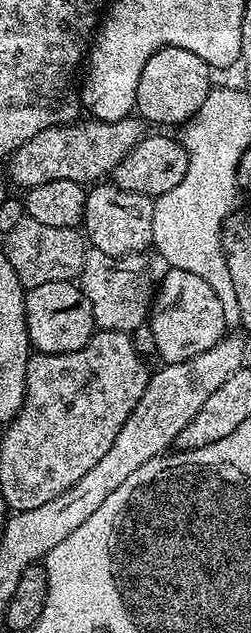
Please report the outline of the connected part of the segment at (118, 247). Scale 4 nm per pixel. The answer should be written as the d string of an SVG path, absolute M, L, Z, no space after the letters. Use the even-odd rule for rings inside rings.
M98 183L87 192L82 216L84 237L93 248L113 257L132 257L145 254L154 244L152 215L154 203L142 193L124 191L113 183Z

